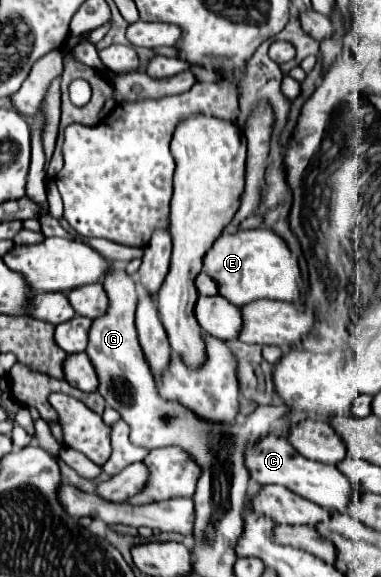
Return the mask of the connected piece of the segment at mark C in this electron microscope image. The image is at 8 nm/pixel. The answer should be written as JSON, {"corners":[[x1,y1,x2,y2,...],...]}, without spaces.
{"corners":[[273,431,245,455,245,467,249,467,249,477,257,483,275,483,283,485,295,495,301,495,303,499,309,499,321,507,337,509,341,513,349,513,349,501,353,497,353,491,361,491,361,487,353,485,337,467,329,467,325,463,317,463,311,459,305,459,299,455,293,445,287,439,277,439]]}

